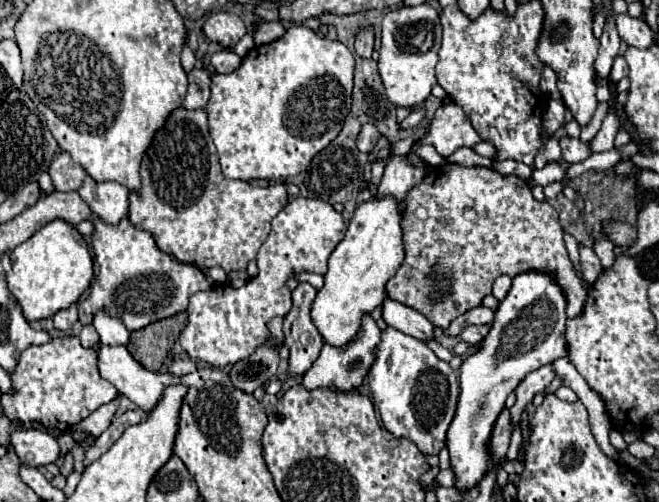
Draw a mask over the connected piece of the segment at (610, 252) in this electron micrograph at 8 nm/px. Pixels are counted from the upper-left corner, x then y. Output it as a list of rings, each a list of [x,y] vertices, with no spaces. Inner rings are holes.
[[[601,240],[593,250],[595,250],[595,254],[599,256],[599,260],[601,260],[601,264],[605,268],[611,268],[613,266],[613,260],[615,260],[615,244],[613,242]]]

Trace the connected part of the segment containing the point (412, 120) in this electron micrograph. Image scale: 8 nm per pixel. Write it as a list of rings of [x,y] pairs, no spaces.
[[[419,106],[419,108],[415,108],[401,124],[399,124],[399,130],[407,130],[407,128],[415,128],[415,126],[419,126],[421,124],[421,120],[425,118],[425,110]]]

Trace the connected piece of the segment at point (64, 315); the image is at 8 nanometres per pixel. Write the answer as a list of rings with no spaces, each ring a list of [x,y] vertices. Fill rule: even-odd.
[[[73,304],[71,308],[67,308],[67,310],[57,312],[57,314],[53,316],[53,324],[55,324],[55,328],[61,330],[61,332],[71,330],[75,322],[77,322],[77,306],[75,306],[75,304]]]

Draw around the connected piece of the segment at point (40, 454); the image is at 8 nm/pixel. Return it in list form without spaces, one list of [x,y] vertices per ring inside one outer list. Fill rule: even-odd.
[[[41,430],[11,432],[11,446],[15,448],[19,460],[27,466],[47,466],[59,458],[59,444],[53,436]]]

